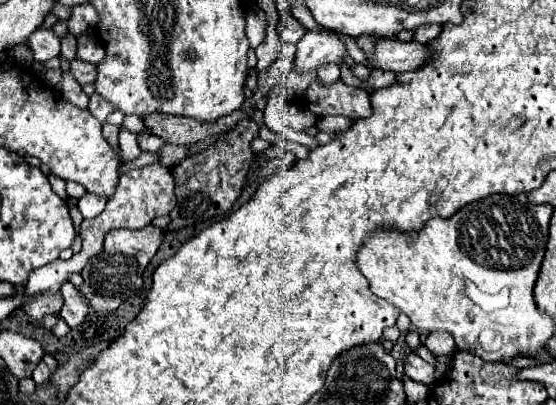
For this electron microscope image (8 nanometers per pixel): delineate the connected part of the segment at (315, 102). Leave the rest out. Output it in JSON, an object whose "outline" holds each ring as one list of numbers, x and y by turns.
{"outline":[[319,80,311,82,303,94,303,102,319,118,343,114,347,118,359,120,371,116,371,102,367,92,347,86,341,80,327,86]]}

